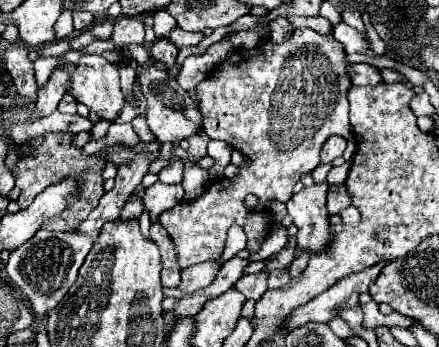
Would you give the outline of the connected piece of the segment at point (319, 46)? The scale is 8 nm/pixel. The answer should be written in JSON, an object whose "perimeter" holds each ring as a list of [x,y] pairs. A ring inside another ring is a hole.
{"perimeter":[[[298,28],[292,32],[292,36],[280,44],[274,44],[272,40],[266,40],[258,44],[252,50],[238,48],[234,50],[216,70],[212,70],[198,86],[196,94],[200,98],[200,112],[204,116],[204,132],[214,140],[224,140],[238,152],[242,152],[248,158],[248,168],[240,170],[234,180],[224,178],[218,182],[218,186],[210,185],[206,192],[196,198],[194,202],[180,202],[172,210],[162,212],[162,226],[170,234],[174,246],[176,246],[176,258],[182,270],[206,262],[206,260],[218,260],[224,250],[226,242],[226,230],[232,224],[240,224],[248,236],[248,248],[256,252],[260,248],[260,242],[270,232],[272,224],[262,222],[262,216],[256,216],[258,212],[264,212],[266,200],[280,200],[286,202],[292,196],[294,184],[300,180],[304,172],[312,172],[320,164],[320,148],[330,136],[342,136],[346,140],[352,140],[352,128],[348,126],[348,90],[352,86],[352,80],[348,76],[350,62],[346,60],[346,52],[342,50],[342,44],[334,36],[320,34],[310,28]],[[246,194],[254,194],[260,198],[260,208],[254,212],[244,206]]]}

